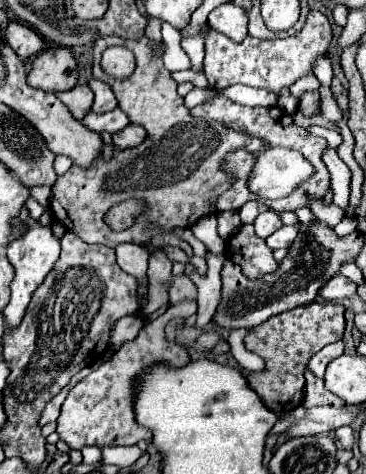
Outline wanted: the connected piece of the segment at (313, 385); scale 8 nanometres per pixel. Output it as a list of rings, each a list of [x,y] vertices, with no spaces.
[[[305,373],[305,389],[303,389],[303,407],[317,407],[317,405],[331,405],[331,407],[343,407],[345,401],[339,399],[337,395],[329,393],[323,387],[323,379],[317,379],[311,373]]]

